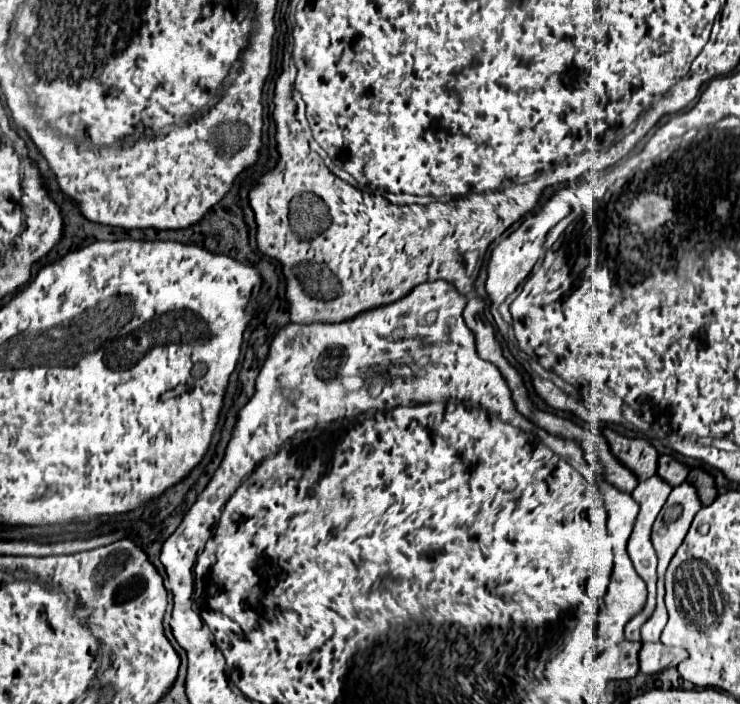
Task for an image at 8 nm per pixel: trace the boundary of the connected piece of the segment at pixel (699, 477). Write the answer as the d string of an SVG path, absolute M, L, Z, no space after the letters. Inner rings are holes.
M694 468L694 470L690 470L690 474L688 474L686 482L688 482L688 484L692 484L692 486L696 488L696 492L698 492L698 498L700 498L702 506L708 506L708 504L716 498L714 478L712 478L708 472L704 472L704 470L700 470L700 468Z

